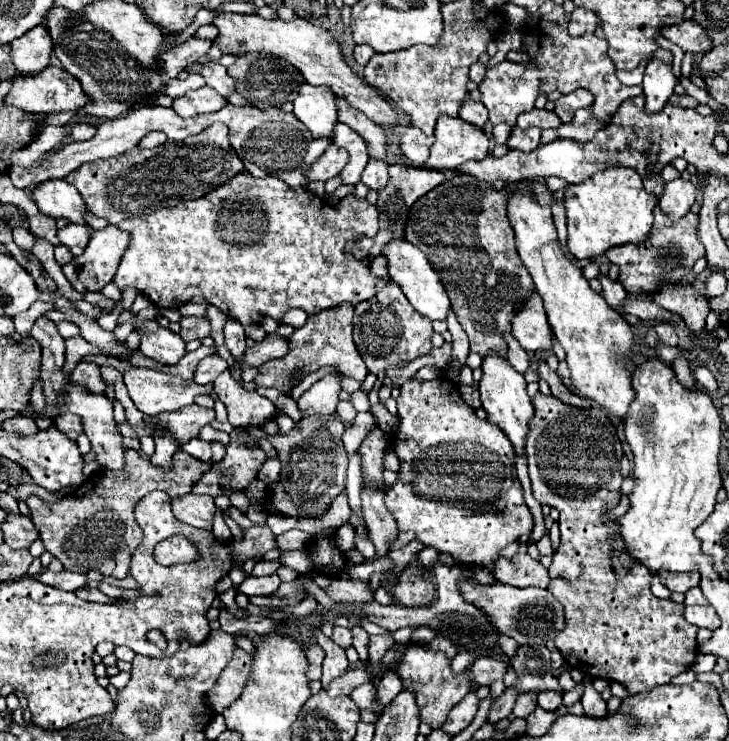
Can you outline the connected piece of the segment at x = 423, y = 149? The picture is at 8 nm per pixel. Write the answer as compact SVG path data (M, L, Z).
M409 126L401 138L401 152L409 158L413 166L423 166L429 158L429 148L433 146L435 138L423 134L415 126Z

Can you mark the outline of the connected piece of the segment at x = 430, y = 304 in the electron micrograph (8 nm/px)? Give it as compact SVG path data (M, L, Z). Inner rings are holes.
M395 238L393 242L389 242L389 246L385 246L385 250L381 250L379 256L383 256L387 260L389 280L393 280L401 286L403 294L407 296L407 300L413 304L413 308L419 314L425 314L431 320L445 320L447 318L447 312L451 310L449 296L447 296L439 276L431 268L429 260L425 258L425 254L417 246L413 246L411 242L403 240L403 238Z

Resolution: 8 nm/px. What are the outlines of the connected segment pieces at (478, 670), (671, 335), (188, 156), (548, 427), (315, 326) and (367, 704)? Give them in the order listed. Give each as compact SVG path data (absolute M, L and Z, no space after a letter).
M477 658L471 666L471 674L473 674L473 680L479 684L479 686L491 686L495 680L501 680L507 672L507 662L503 660L493 660L493 658Z
M665 324L665 326L655 326L655 330L657 330L657 336L659 336L659 340L661 340L663 344L677 346L677 334L675 334L675 330L669 330L669 324Z
M215 122L213 126L183 142L167 140L163 146L151 150L135 146L117 158L89 162L73 170L65 180L79 190L87 208L95 216L105 218L109 224L119 224L125 218L153 214L161 208L201 198L205 192L229 182L235 174L245 172L243 162L229 144L227 132L229 130L223 122Z
M537 394L533 400L533 408L535 408L535 416L531 418L529 422L529 438L525 440L525 456L527 456L527 462L529 462L529 478L531 478L531 484L533 484L533 496L541 502L541 504L547 504L547 506L555 506L559 510L559 526L561 526L561 544L557 548L557 552L553 554L553 564L549 566L549 576L551 576L551 582L549 582L549 592L561 602L563 610L565 610L565 630L561 630L561 634L557 634L555 638L555 646L557 650L563 654L563 658L567 660L567 664L571 668L577 668L581 672L585 672L587 676L593 676L593 678L607 678L607 680L615 680L615 682L621 682L631 694L639 694L639 692L647 692L647 690L653 690L653 686L661 686L661 684L669 684L671 678L679 676L681 672L687 672L693 662L695 662L695 656L697 656L697 640L695 640L695 634L697 634L697 626L689 624L685 618L683 618L683 604L675 604L671 600L659 600L651 594L649 590L649 584L651 584L651 574L645 566L639 566L635 564L631 568L631 572L617 580L615 578L615 572L611 568L611 552L615 548L621 546L621 542L613 536L613 532L617 530L617 524L605 520L605 512L609 508L615 508L621 500L621 482L623 482L623 476L621 476L621 458L623 458L623 450L621 450L621 442L617 438L617 432L615 432L615 426L611 424L607 412L603 408L577 408L577 406L569 406L561 400L557 400L555 396L543 396L543 394Z
M343 302L335 308L329 310L321 310L313 316L309 316L307 324L303 328L297 328L293 332L293 336L289 338L289 354L285 358L277 358L277 360L269 360L265 362L265 366L259 368L259 374L255 378L257 386L275 386L281 392L289 390L289 376L293 372L315 372L321 366L337 366L339 372L343 376L351 376L355 380L365 380L367 370L365 370L365 362L361 362L361 354L357 354L357 348L353 344L351 338L351 320L353 320L353 306L349 302Z
M367 682L367 684L357 686L357 688L349 694L349 698L351 698L359 708L373 708L373 706L377 706L377 704L375 704L375 684Z

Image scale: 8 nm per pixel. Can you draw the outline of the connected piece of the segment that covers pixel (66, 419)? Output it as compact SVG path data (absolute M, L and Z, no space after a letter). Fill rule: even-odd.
M69 412L61 414L59 418L55 418L55 426L57 426L63 434L67 434L71 440L75 440L75 438L83 432L83 422L81 422L81 418L77 418L77 414L69 414Z

